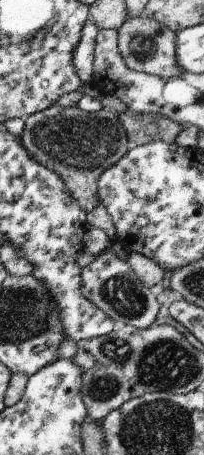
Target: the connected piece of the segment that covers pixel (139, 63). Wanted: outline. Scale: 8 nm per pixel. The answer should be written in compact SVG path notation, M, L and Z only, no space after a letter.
M145 16L131 18L124 22L119 28L119 52L123 56L125 64L134 71L157 75L163 79L175 78L183 74L177 66L177 42L176 33L170 28L165 28L159 22L151 20Z

